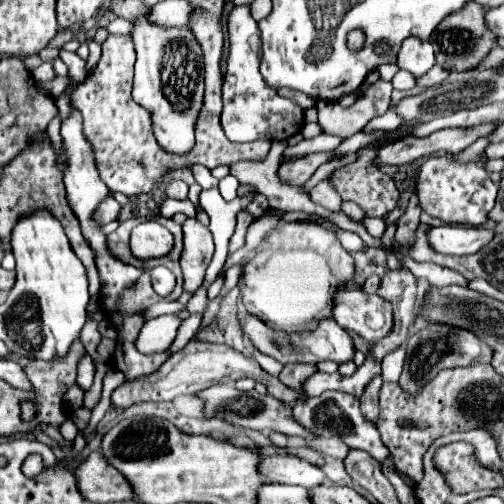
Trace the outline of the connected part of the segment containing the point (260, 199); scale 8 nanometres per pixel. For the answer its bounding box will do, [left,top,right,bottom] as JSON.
[245,194,269,216]

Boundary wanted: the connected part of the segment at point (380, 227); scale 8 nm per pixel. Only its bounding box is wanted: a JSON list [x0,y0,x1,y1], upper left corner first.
[365,218,385,238]

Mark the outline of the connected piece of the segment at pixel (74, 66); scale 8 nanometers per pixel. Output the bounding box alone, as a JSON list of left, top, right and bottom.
[59,50,85,86]

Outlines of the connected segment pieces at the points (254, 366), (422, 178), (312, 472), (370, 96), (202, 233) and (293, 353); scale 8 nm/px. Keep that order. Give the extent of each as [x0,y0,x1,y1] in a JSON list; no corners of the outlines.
[[111,340,301,408],[417,156,497,226],[261,454,327,490],[315,80,391,138],[181,218,213,292],[243,316,355,364]]

